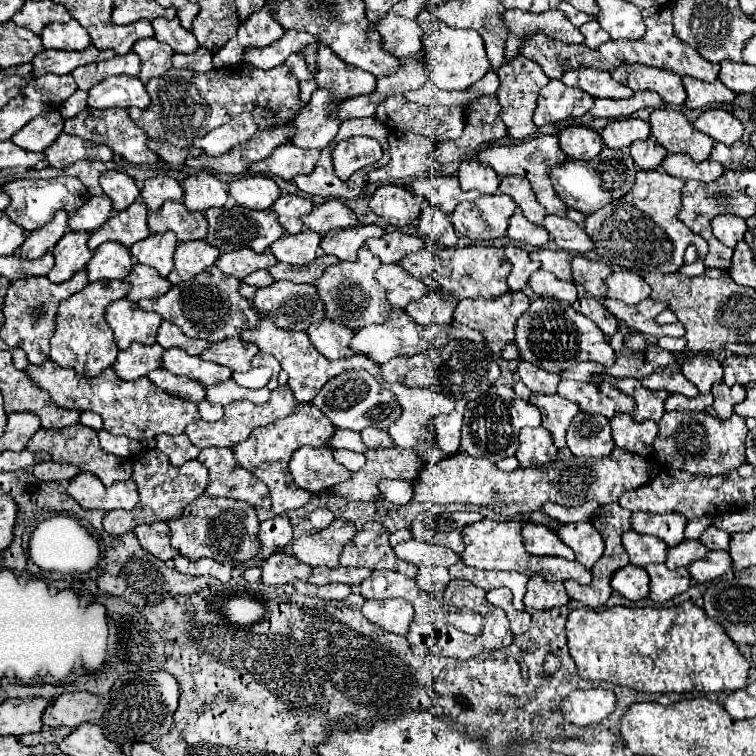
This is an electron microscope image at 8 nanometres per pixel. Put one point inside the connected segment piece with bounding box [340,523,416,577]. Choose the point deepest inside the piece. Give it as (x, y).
(370, 547)

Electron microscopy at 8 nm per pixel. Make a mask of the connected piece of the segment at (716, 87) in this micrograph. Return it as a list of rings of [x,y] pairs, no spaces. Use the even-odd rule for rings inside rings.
[[[682,77],[682,83],[688,93],[684,103],[688,109],[702,109],[714,103],[730,103],[736,97],[736,93],[726,89],[718,79],[714,83],[704,83],[694,77]]]

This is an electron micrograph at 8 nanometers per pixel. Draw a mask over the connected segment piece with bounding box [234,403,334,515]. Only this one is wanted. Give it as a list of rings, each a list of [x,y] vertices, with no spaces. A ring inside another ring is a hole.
[[[298,403],[298,409],[290,413],[288,417],[254,429],[246,441],[234,447],[234,457],[238,465],[252,471],[262,483],[266,483],[266,487],[270,489],[272,511],[276,515],[284,515],[290,509],[302,507],[312,497],[302,487],[294,485],[294,479],[288,473],[288,461],[292,453],[302,445],[330,447],[332,437],[334,437],[334,425],[328,421],[328,417],[314,403]]]

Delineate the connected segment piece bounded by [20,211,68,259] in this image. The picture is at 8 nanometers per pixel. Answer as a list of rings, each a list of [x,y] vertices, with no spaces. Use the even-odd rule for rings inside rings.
[[[58,211],[48,225],[32,231],[20,247],[20,257],[22,259],[38,259],[38,257],[46,255],[66,233],[66,227],[68,227],[66,221],[68,221],[68,215],[64,211]]]

